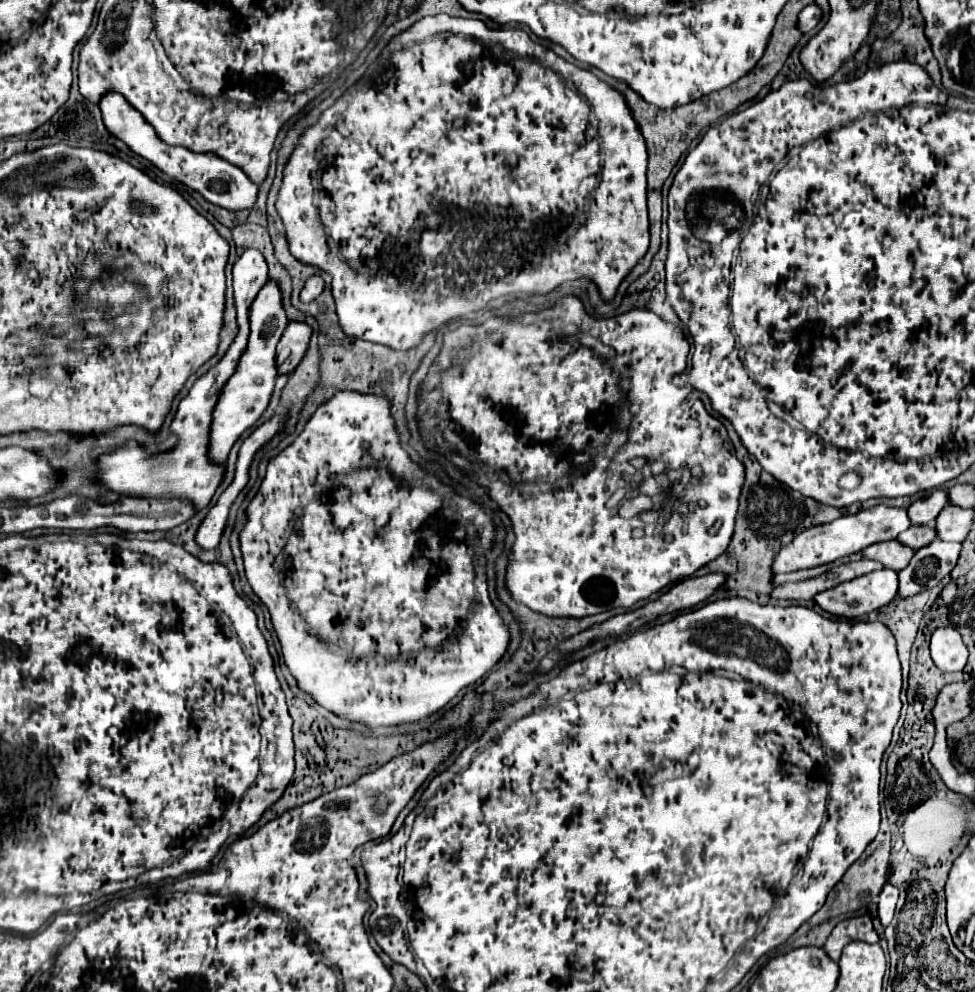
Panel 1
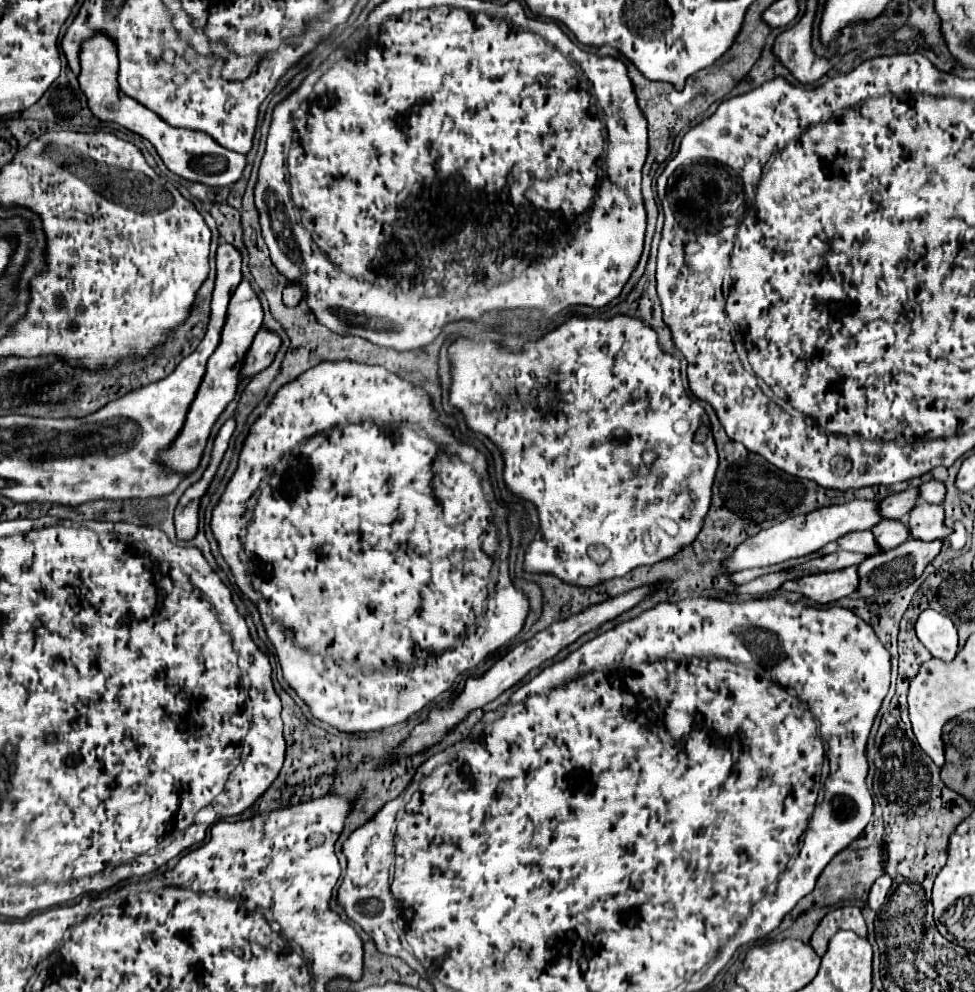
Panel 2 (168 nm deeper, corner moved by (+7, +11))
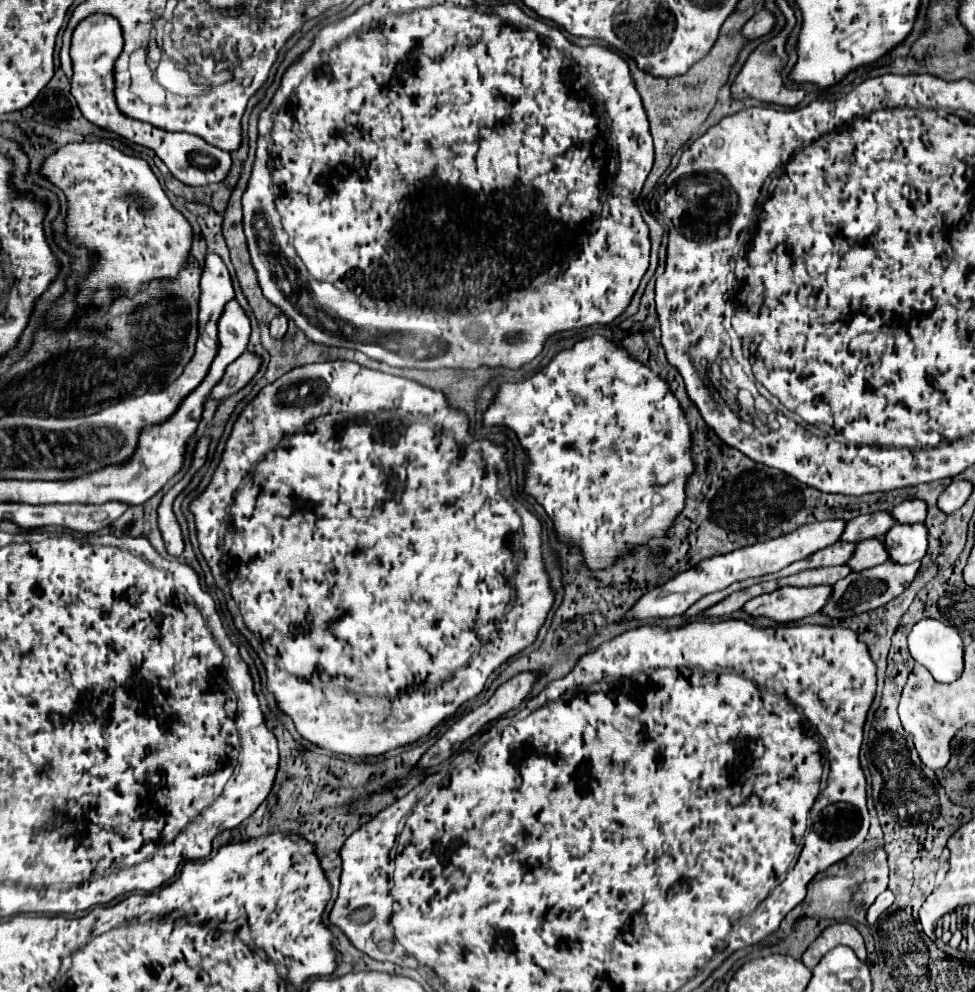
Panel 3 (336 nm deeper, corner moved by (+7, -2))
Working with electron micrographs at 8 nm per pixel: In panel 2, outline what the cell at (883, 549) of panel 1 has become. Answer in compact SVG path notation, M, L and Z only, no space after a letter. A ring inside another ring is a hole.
M853 531L851 535L843 535L843 539L837 539L839 549L843 551L855 551L863 555L875 555L881 549L877 547L871 531Z

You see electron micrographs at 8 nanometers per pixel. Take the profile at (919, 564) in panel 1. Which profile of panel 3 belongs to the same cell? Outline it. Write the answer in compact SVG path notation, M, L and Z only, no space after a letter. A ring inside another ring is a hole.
M889 560L887 564L881 564L881 566L875 566L869 570L851 572L851 576L845 576L843 580L839 580L839 584L833 584L835 596L831 596L831 600L827 602L827 608L823 608L823 614L831 616L831 618L849 618L853 614L875 610L875 608L891 602L899 594L903 594L903 590L909 588L911 580L915 580L919 568L921 568L921 562L897 564L897 562Z

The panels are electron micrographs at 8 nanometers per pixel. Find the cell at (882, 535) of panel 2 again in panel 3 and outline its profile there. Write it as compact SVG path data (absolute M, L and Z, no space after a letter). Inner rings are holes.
M871 538L871 540L863 540L857 544L855 556L849 566L855 572L859 572L859 570L867 570L879 564L885 564L887 560L889 560L889 552L887 552L885 542L881 538Z

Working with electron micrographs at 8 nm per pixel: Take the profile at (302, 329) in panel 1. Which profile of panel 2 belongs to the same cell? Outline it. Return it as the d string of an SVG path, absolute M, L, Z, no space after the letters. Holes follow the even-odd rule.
M259 329L259 333L255 335L255 339L253 339L253 343L245 355L243 367L239 371L241 377L253 377L255 373L269 367L279 345L281 345L281 339L277 335L273 335L267 329Z

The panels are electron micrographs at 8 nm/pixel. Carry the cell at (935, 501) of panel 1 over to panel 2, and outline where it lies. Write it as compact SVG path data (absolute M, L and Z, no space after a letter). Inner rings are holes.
M915 487L905 489L901 493L893 493L887 495L881 503L879 503L879 515L883 515L883 519L897 519L897 521L905 521L909 511L913 509L915 501L917 501L919 491Z

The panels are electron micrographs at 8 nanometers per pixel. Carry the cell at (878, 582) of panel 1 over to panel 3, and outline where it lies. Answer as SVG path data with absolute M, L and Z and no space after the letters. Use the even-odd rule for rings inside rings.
M809 586L809 588L779 588L771 594L751 598L745 604L745 612L751 616L765 616L777 622L793 622L817 614L831 598L831 586Z

